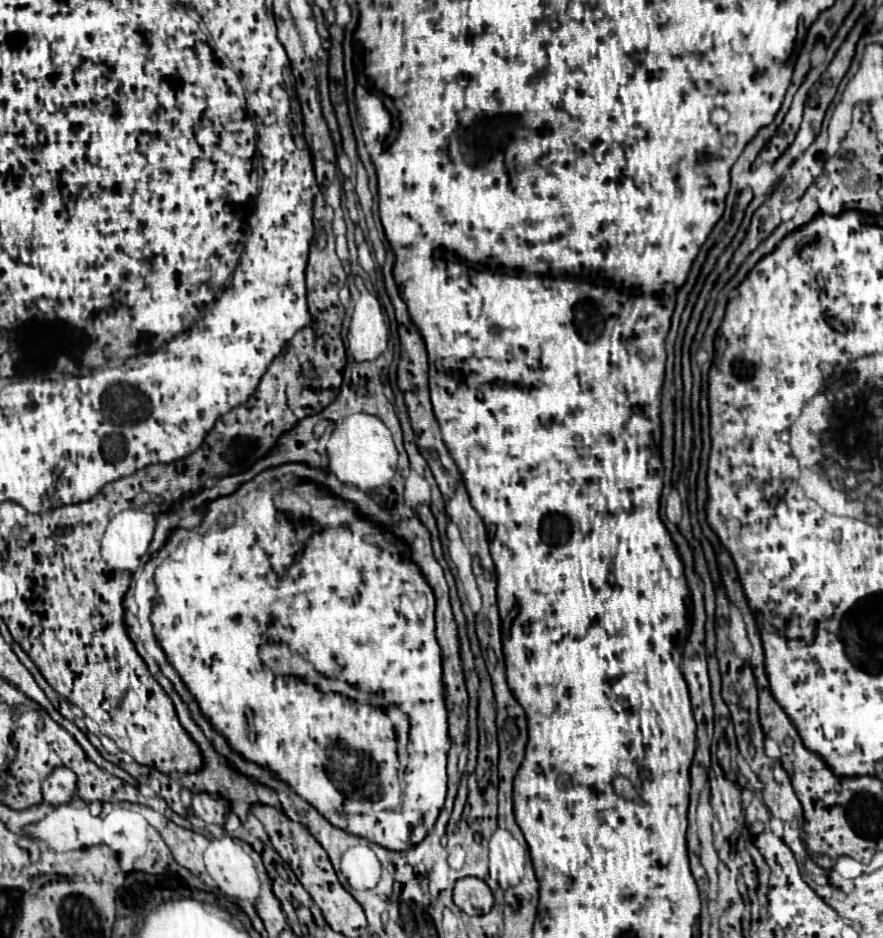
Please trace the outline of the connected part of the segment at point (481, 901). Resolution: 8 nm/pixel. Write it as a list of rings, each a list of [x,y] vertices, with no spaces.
[[[464,877],[454,885],[454,903],[466,915],[486,915],[492,909],[494,897],[490,887],[482,879]]]

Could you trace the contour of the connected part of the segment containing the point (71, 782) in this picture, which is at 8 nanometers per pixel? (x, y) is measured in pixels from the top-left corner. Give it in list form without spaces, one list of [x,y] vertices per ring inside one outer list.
[[[58,767],[52,773],[52,785],[44,785],[42,793],[44,793],[44,801],[50,805],[64,805],[70,803],[74,793],[76,793],[76,773],[66,769],[66,767]]]

